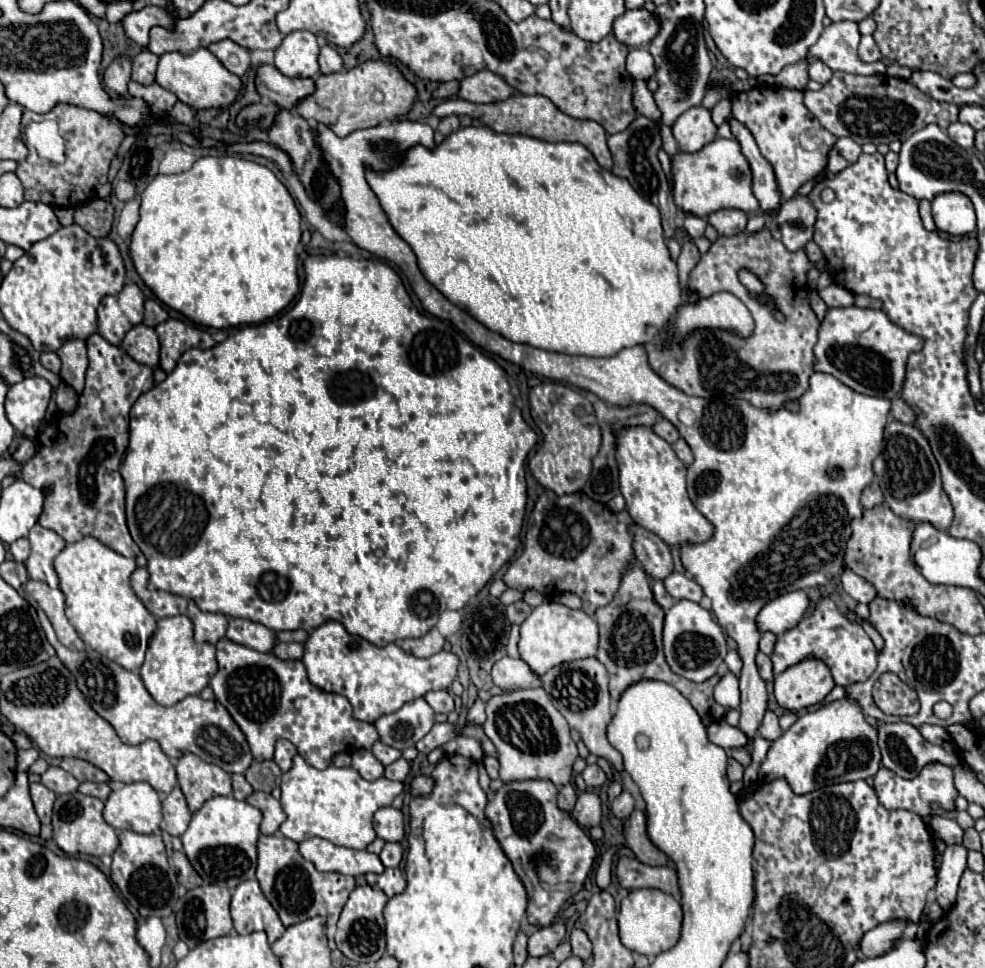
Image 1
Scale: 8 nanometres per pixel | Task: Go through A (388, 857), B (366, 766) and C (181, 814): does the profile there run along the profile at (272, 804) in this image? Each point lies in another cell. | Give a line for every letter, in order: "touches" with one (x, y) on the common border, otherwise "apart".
A: apart
B: apart
C: apart

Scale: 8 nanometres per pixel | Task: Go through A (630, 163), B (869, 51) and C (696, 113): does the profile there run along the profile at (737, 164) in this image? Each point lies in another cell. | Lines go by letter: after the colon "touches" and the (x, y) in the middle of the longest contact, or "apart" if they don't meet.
A: touches (673, 198)
B: apart
C: touches (697, 150)

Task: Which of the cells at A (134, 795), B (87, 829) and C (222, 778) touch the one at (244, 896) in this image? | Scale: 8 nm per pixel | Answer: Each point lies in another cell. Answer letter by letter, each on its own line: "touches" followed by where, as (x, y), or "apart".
A: apart
B: apart
C: apart

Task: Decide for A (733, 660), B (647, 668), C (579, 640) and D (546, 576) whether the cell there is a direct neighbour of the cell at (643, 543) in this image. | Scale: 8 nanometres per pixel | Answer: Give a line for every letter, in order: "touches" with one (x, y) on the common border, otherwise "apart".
A: apart
B: touches (643, 570)
C: apart
D: touches (631, 542)

